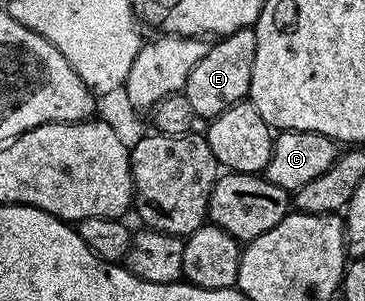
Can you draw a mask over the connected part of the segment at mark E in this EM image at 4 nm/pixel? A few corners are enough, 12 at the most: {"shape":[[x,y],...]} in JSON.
{"shape":[[255,29],[217,37],[186,76],[195,117],[245,101]]}

